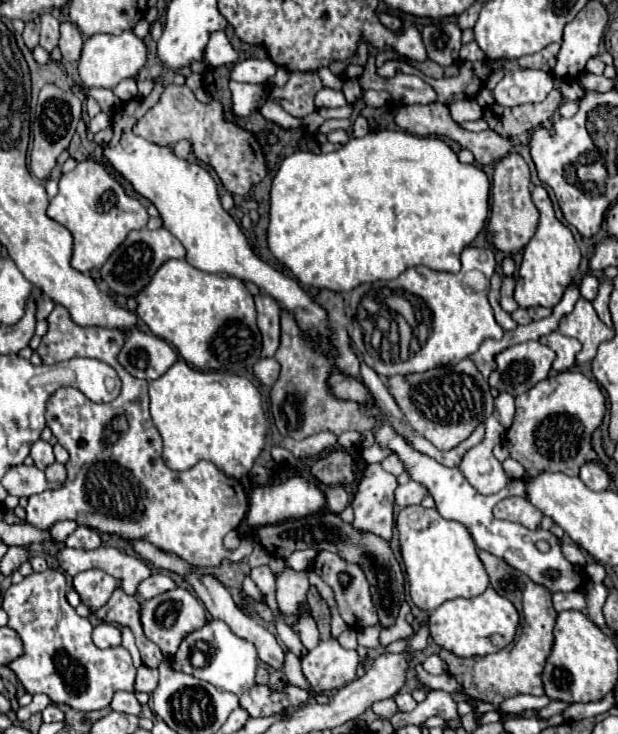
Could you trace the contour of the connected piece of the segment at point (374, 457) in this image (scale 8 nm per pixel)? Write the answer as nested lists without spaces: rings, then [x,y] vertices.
[[[373,443],[369,449],[363,449],[363,451],[361,451],[361,459],[363,459],[367,465],[371,465],[371,463],[383,461],[383,459],[389,457],[391,453],[393,453],[391,449],[385,449],[385,447],[381,447],[379,443]]]

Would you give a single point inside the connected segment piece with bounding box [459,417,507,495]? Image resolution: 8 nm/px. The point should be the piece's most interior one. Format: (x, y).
(483, 471)

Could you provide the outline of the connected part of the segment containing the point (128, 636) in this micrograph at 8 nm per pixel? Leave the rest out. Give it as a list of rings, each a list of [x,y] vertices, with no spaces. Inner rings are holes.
[[[123,627],[121,631],[123,631],[123,647],[131,653],[135,667],[141,667],[143,661],[141,661],[141,657],[139,657],[139,649],[137,649],[137,645],[135,645],[135,637],[133,637],[131,629],[129,629],[129,627]]]

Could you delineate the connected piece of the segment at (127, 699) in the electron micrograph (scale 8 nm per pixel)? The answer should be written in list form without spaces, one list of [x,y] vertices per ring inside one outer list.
[[[125,691],[115,693],[115,699],[111,701],[111,709],[121,711],[121,713],[131,713],[131,715],[141,715],[139,701],[135,699],[133,693],[125,693]]]

